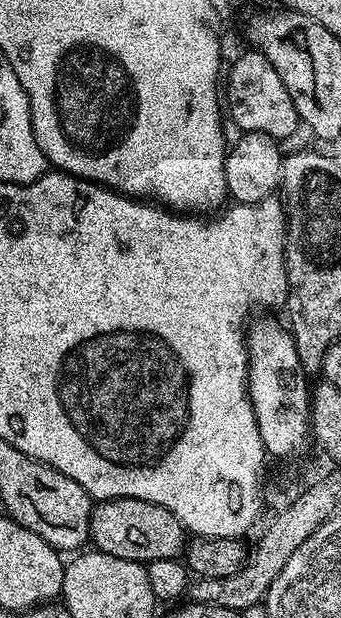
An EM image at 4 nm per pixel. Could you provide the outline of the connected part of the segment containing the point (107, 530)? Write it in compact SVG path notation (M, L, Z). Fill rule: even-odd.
M105 499L96 502L91 509L90 542L94 550L104 551L113 557L125 557L144 565L161 561L161 557L177 559L184 554L188 538L181 521L177 521L169 509L153 501Z

